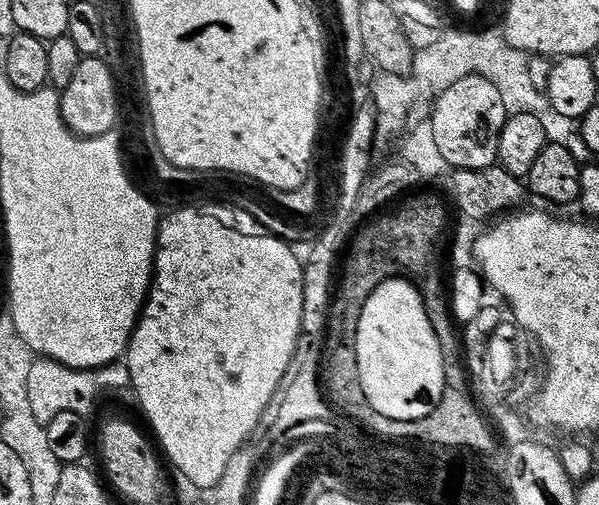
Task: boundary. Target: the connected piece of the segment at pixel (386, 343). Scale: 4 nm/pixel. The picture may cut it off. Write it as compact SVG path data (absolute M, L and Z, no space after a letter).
M380 279L373 294L365 298L365 306L355 327L355 357L361 390L365 390L369 406L375 404L373 410L390 420L395 416L421 416L431 408L436 396L439 396L440 387L439 350L436 347L438 336L426 316L418 287L410 279L402 279Z

